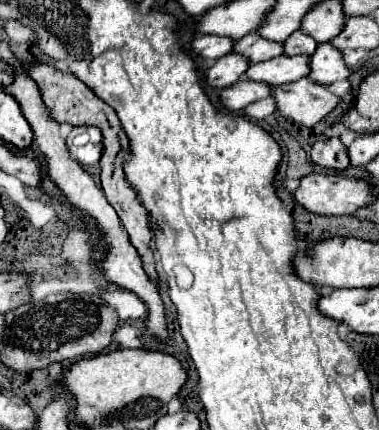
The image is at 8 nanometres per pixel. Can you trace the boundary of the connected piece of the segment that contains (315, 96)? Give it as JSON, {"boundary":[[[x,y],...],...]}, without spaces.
{"boundary":[[[309,78],[273,88],[273,96],[285,118],[309,128],[321,122],[341,102],[341,98],[331,94],[327,86]]]}

